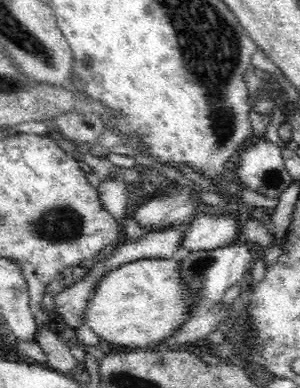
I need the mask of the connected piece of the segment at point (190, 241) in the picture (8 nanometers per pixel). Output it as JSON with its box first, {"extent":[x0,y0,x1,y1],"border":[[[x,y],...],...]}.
{"extent":[183,212,243,253],"border":[[[202,212],[197,213],[191,220],[190,229],[183,238],[183,253],[216,250],[216,248],[222,248],[222,246],[230,246],[232,242],[236,242],[236,239],[239,238],[243,228],[242,224],[232,214],[221,215],[216,218]]]}

